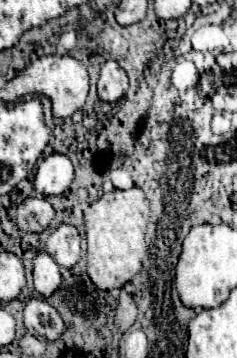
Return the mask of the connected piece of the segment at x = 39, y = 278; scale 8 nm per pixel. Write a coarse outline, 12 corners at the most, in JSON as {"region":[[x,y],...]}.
{"region":[[48,253],[34,257],[34,289],[50,297],[60,287],[58,263]]}

